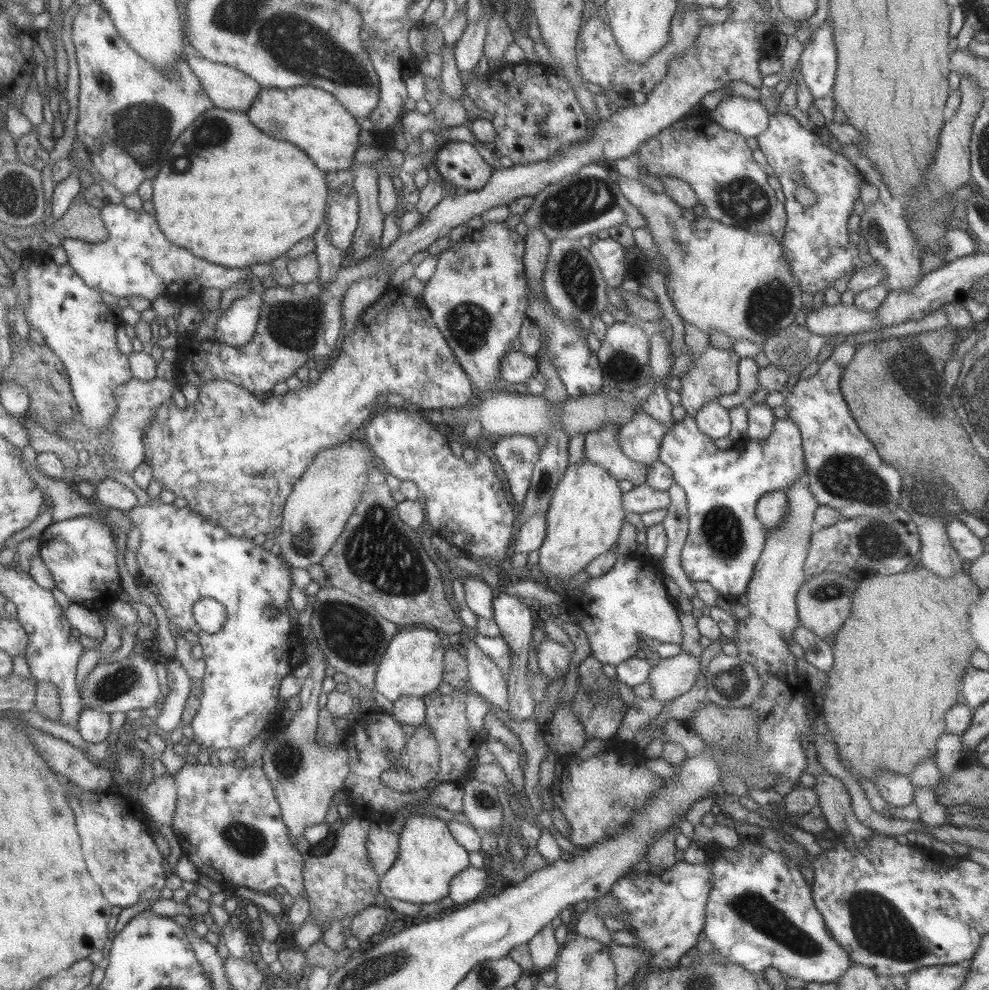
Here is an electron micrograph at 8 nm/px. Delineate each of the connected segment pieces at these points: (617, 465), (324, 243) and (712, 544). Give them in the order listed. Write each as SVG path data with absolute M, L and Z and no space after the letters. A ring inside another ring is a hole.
M598 426L584 434L582 454L593 464L604 468L615 480L629 480L633 486L644 482L648 465L629 460L619 450L616 441L618 426Z
M325 210L325 217L312 236L315 259L317 259L317 265L319 265L319 274L317 274L319 285L327 285L335 279L337 271L341 268L341 258L343 257L343 254L331 245L327 228L328 218Z
M686 414L663 435L658 460L670 468L674 483L684 490L686 496L688 533L680 550L682 569L690 581L706 582L718 592L719 598L734 601L745 592L768 533L755 515L757 499L772 490L784 492L795 479L805 476L804 454L797 426L789 418L776 418L767 437L761 440L738 440L732 448L719 449L713 439L696 427L694 417Z

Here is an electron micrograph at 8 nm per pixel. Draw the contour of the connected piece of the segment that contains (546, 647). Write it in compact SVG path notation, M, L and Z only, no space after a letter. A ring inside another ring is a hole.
M544 636L536 649L537 664L545 678L555 680L557 676L563 676L567 672L567 664L572 655L571 649L558 640L551 640Z

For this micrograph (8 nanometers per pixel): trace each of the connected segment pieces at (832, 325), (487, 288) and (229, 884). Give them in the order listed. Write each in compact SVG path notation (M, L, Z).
M841 303L832 306L825 304L813 309L805 316L805 328L817 336L869 333L878 325L875 311L861 311L854 305L843 306Z
M477 222L471 233L467 233L459 242L453 242L449 249L436 256L434 274L424 284L422 291L423 304L455 360L469 377L473 388L485 395L495 391L493 383L500 378L501 359L511 350L511 343L517 338L519 326L526 318L528 289L524 278L524 248L524 238L518 236L515 230L509 230L504 222Z
M196 762L181 766L173 778L177 798L170 826L182 856L197 868L200 875L207 876L227 891L243 886L262 893L283 886L294 899L304 892L301 874L304 856L289 842L286 826L280 817L280 806L262 769L238 762L219 766Z

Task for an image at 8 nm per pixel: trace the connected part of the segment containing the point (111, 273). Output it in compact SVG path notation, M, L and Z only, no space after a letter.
M107 202L107 204L98 207L98 211L100 219L108 231L108 239L103 244L84 244L79 239L65 238L60 240L60 246L66 252L68 264L87 287L99 290L101 295L110 301L118 298L129 300L133 296L139 296L152 302L158 297L168 296L166 286L181 286L181 290L185 290L185 294L189 294L189 298L197 298L197 296L201 296L201 290L208 288L220 291L227 290L235 287L239 280L243 280L250 285L249 296L237 300L237 306L229 308L229 322L235 322L235 328L229 330L229 340L223 340L223 342L229 346L241 346L250 341L256 329L257 315L259 315L261 297L263 297L265 288L261 284L261 280L251 273L249 267L243 269L225 268L196 258L183 248L179 249L177 245L173 245L165 239L165 236L159 230L154 215L143 211L143 209L132 210L125 207L122 202L117 204Z

